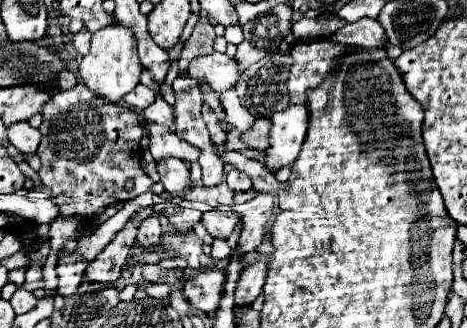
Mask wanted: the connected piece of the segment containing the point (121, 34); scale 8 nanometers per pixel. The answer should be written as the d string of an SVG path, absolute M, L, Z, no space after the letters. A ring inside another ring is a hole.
M114 24L92 34L90 52L82 58L78 74L84 86L94 96L100 96L108 102L118 102L140 82L140 70L142 70L142 64L138 58L138 50L134 46L134 36L122 24Z

